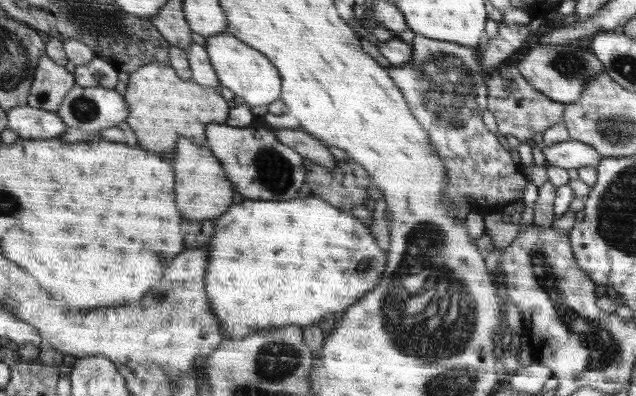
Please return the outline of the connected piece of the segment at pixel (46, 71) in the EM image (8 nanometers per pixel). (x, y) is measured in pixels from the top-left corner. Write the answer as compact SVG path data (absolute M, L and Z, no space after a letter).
M44 54L36 72L29 104L44 111L56 112L74 84L74 75Z

